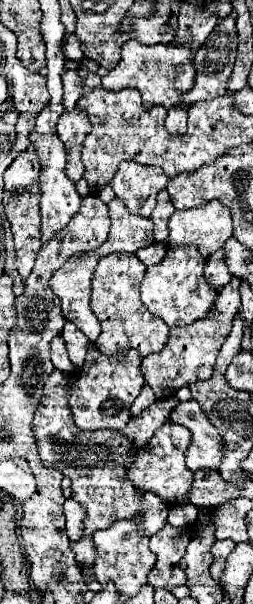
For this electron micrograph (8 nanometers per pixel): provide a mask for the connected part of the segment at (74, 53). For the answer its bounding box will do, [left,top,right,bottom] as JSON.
[63,34,83,60]

